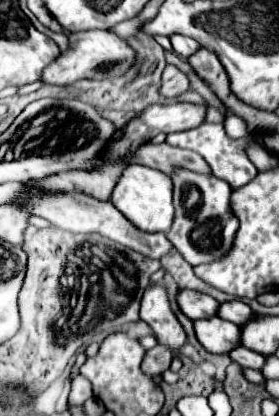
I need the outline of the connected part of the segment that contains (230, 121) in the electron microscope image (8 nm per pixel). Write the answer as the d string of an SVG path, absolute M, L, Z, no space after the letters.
M226 109L226 117L224 117L224 127L226 133L230 133L230 137L244 137L248 133L248 125L242 117L238 117L234 111Z

